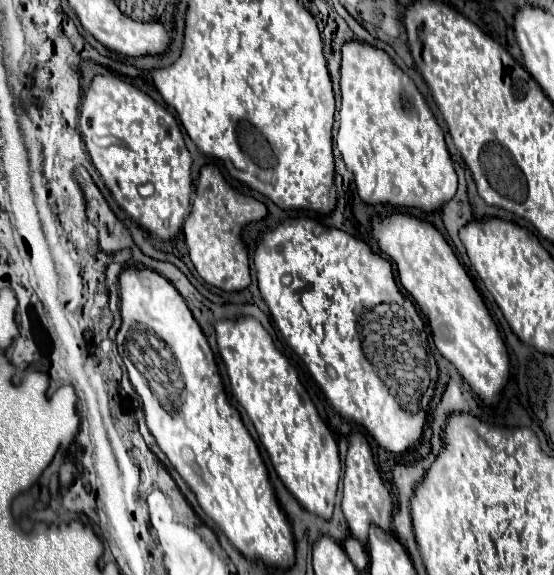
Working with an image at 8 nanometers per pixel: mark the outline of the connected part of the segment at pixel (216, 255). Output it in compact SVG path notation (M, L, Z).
M208 164L200 170L192 212L184 222L184 240L196 272L210 286L226 292L240 292L250 284L250 262L248 250L242 242L242 228L251 222L265 219L266 214L268 210L262 202L234 190L214 164Z

